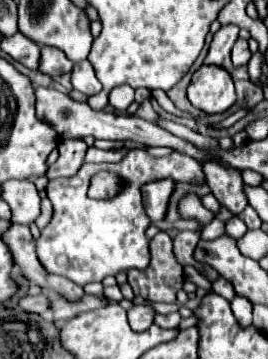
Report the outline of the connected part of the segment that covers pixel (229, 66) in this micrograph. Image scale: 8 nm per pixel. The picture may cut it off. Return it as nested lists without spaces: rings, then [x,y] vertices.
[[[223,25],[215,35],[213,41],[209,45],[209,53],[205,57],[205,63],[209,65],[219,65],[223,69],[227,69],[229,73],[233,71],[233,63],[231,63],[231,49],[233,43],[239,37],[239,27],[235,25]]]

